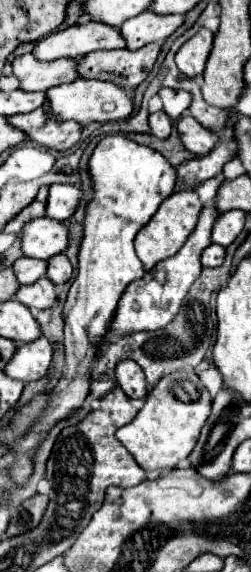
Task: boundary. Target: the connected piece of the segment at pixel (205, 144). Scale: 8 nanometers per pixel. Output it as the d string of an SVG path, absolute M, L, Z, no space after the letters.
M182 115L176 123L176 129L180 133L180 141L184 145L184 149L188 149L194 155L206 155L210 153L216 143L218 143L218 135L206 131L194 117L190 115Z

